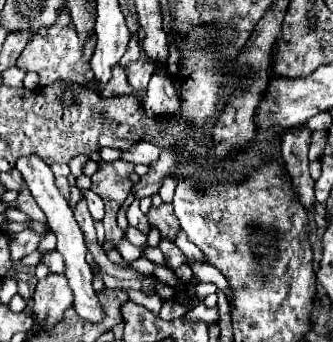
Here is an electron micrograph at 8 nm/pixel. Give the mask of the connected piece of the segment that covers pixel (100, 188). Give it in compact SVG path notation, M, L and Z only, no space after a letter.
M118 159L112 163L100 161L98 171L92 175L90 189L104 199L106 215L102 223L106 229L106 241L110 241L112 245L118 245L124 235L124 231L116 225L116 213L132 189L132 181L128 179L128 173L132 171L134 171L132 163Z

